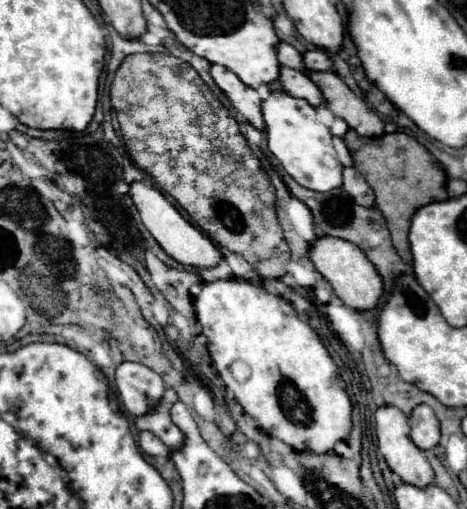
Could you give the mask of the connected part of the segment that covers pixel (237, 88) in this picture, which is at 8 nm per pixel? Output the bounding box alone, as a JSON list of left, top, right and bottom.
[211,65,265,129]

